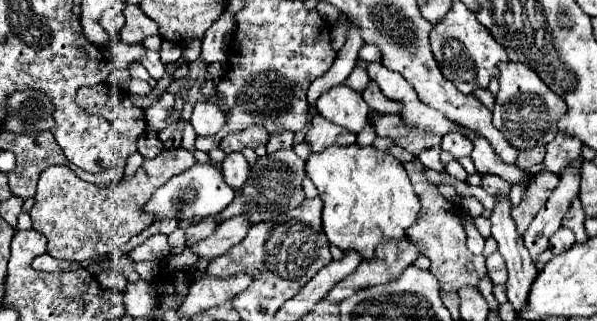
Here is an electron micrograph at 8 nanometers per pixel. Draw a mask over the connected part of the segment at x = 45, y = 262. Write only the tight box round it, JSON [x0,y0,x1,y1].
[31,253,89,271]

